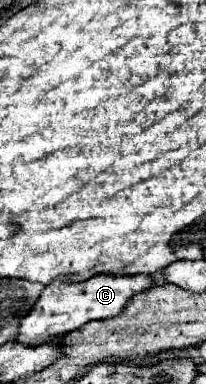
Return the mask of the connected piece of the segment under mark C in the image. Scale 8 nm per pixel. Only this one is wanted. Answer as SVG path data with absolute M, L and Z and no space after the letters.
M95 274L93 278L89 278L85 282L77 282L77 284L55 280L49 286L45 286L39 300L31 308L31 312L21 320L17 340L33 346L37 342L39 344L47 342L55 336L65 336L69 332L81 328L89 320L117 316L133 296L147 292L151 286L153 286L153 278L147 274L135 274L135 276Z

